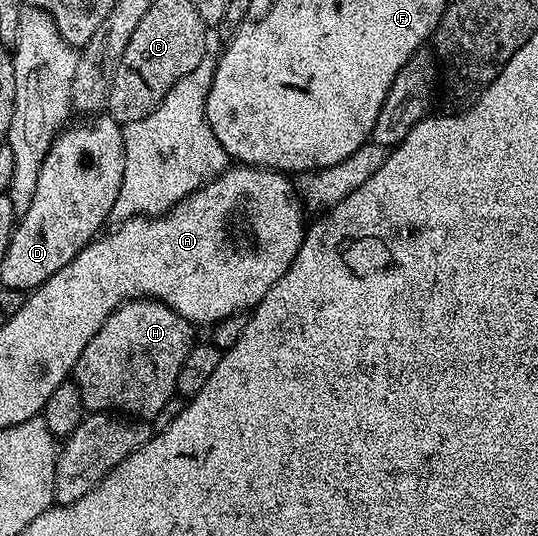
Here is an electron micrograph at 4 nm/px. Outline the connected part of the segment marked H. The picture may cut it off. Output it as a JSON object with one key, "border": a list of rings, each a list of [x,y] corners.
{"border":[[[132,299],[122,303],[116,311],[93,333],[89,345],[81,349],[81,357],[73,372],[73,381],[81,393],[84,412],[122,413],[139,421],[151,421],[167,407],[171,398],[176,398],[177,373],[193,346],[193,324],[181,317],[169,305],[155,299]]]}

